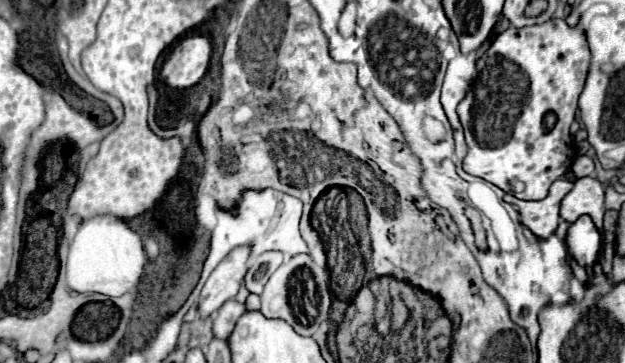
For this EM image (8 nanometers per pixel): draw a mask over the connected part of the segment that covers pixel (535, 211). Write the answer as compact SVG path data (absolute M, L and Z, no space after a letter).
M566 178L554 180L544 200L520 200L512 194L504 194L504 200L518 206L520 222L528 226L538 238L548 238L558 226L558 210L562 198L570 192L572 182Z

